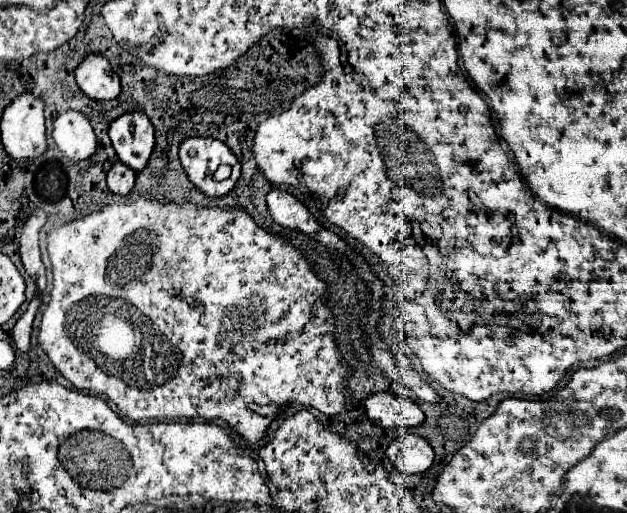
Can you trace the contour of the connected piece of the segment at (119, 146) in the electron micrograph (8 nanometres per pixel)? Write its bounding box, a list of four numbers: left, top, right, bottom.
[108,112,154,172]

